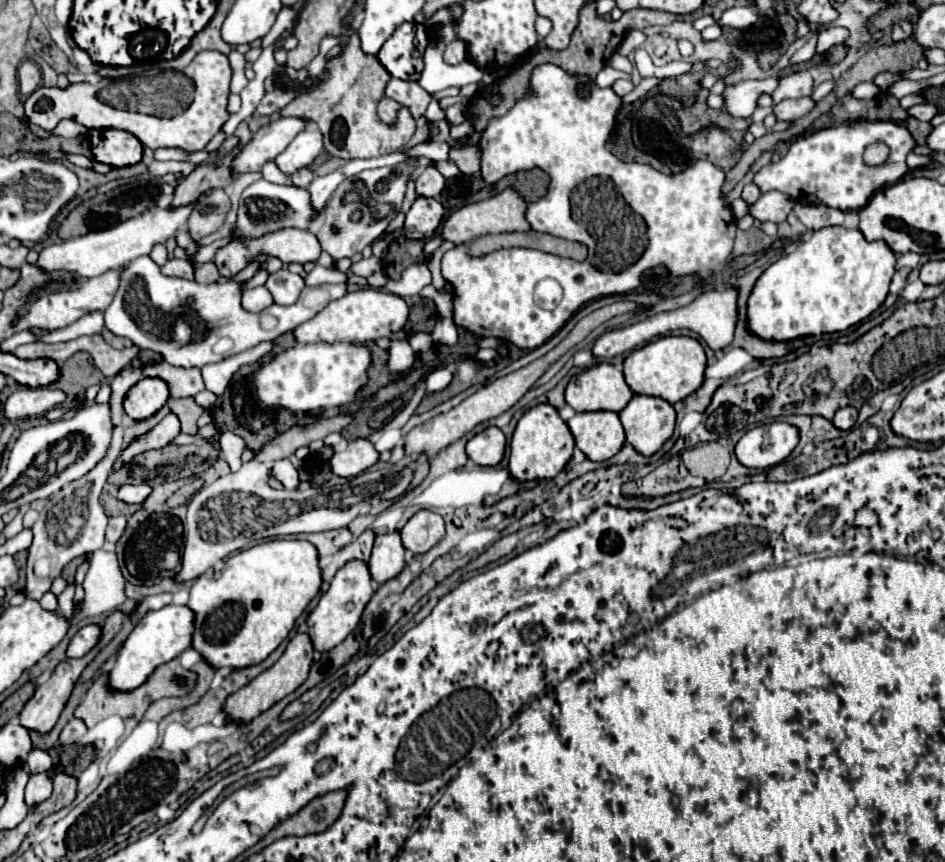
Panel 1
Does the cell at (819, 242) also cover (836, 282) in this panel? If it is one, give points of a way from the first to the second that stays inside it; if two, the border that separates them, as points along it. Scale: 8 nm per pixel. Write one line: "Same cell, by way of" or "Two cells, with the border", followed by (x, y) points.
Same cell, by way of (826, 267)

